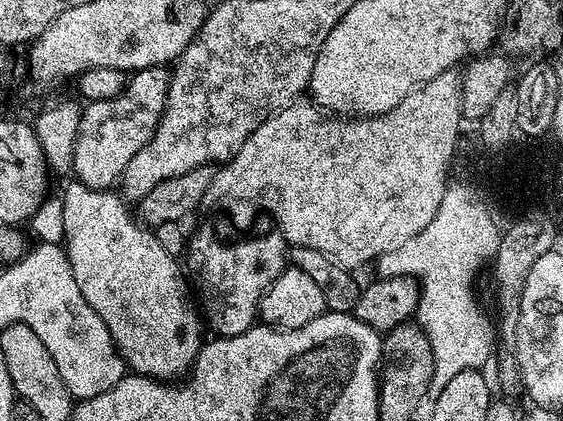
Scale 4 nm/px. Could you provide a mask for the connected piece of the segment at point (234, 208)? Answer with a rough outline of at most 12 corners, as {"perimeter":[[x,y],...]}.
{"perimeter":[[463,82],[273,114],[204,205],[346,268],[431,224]]}

